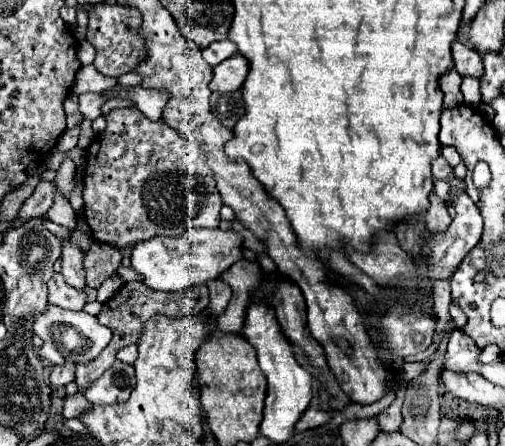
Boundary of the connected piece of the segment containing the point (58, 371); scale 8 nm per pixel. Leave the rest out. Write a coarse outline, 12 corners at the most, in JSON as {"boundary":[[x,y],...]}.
{"boundary":[[74,363],[56,365],[50,375],[52,387],[74,381]]}

